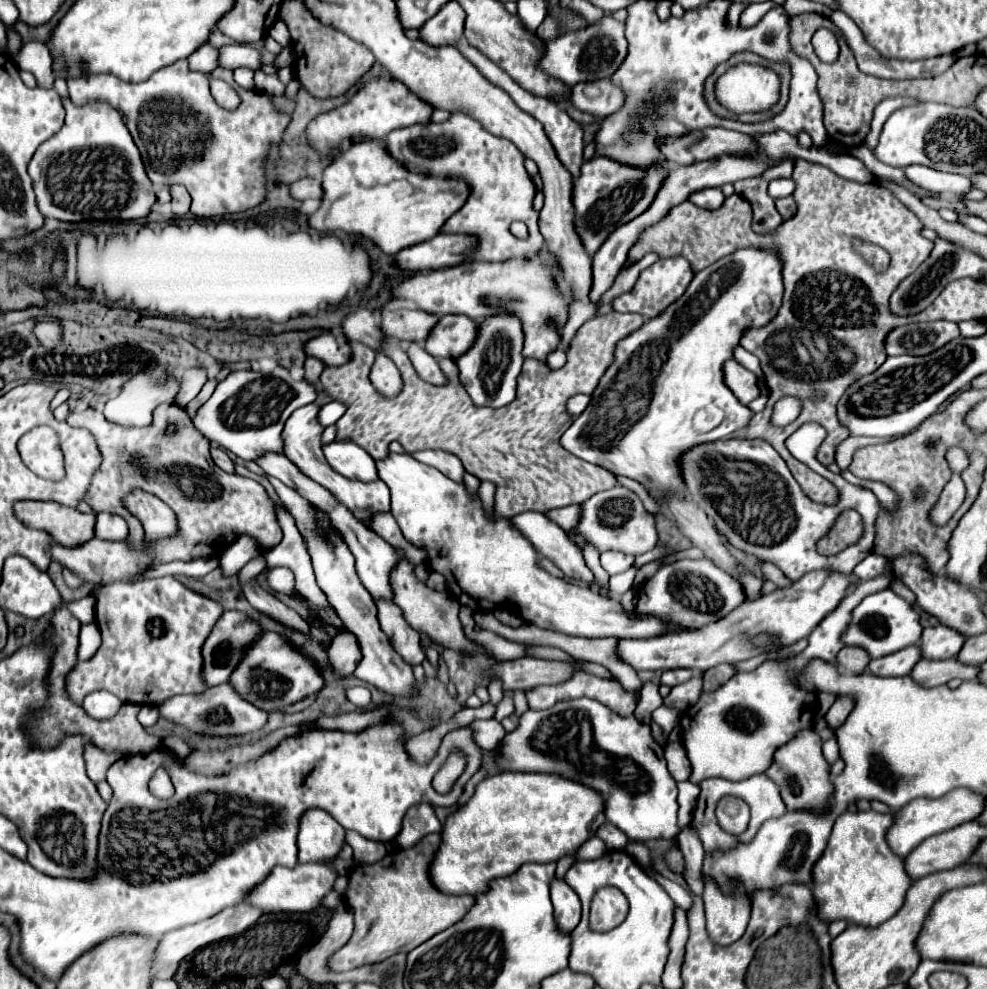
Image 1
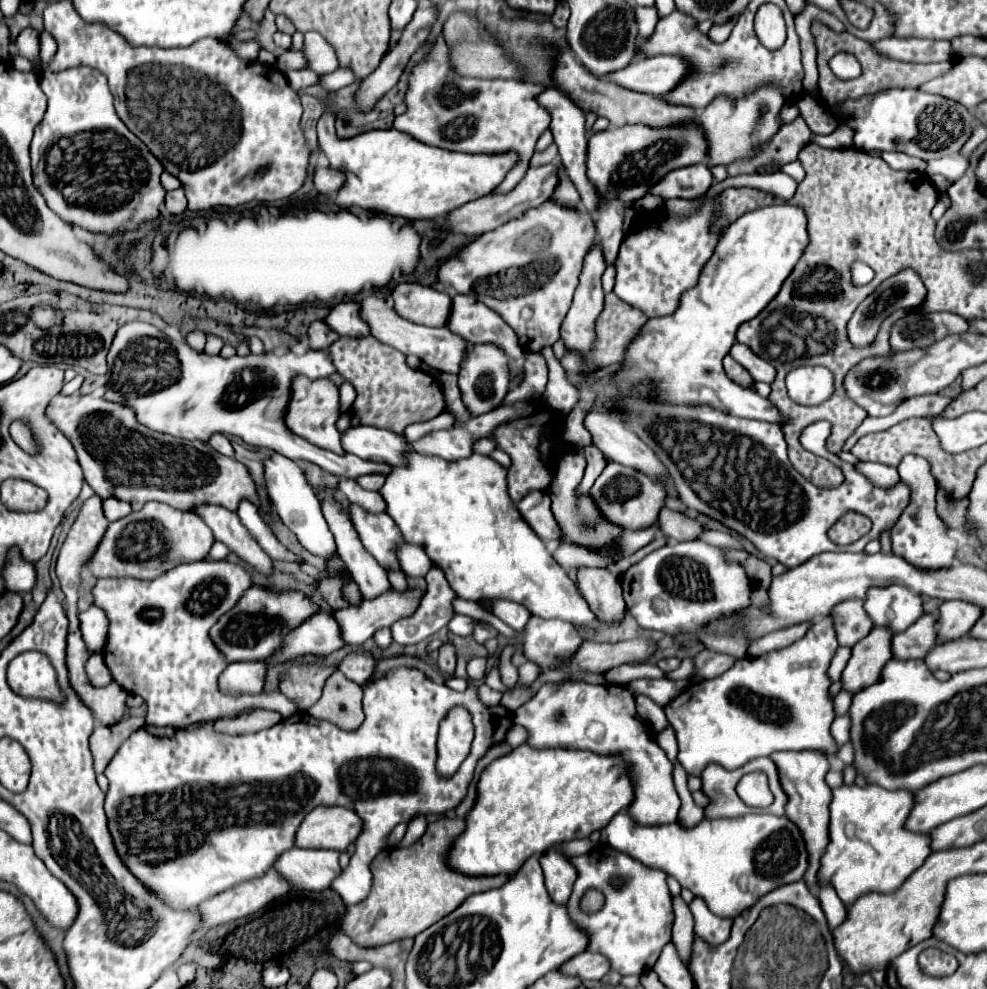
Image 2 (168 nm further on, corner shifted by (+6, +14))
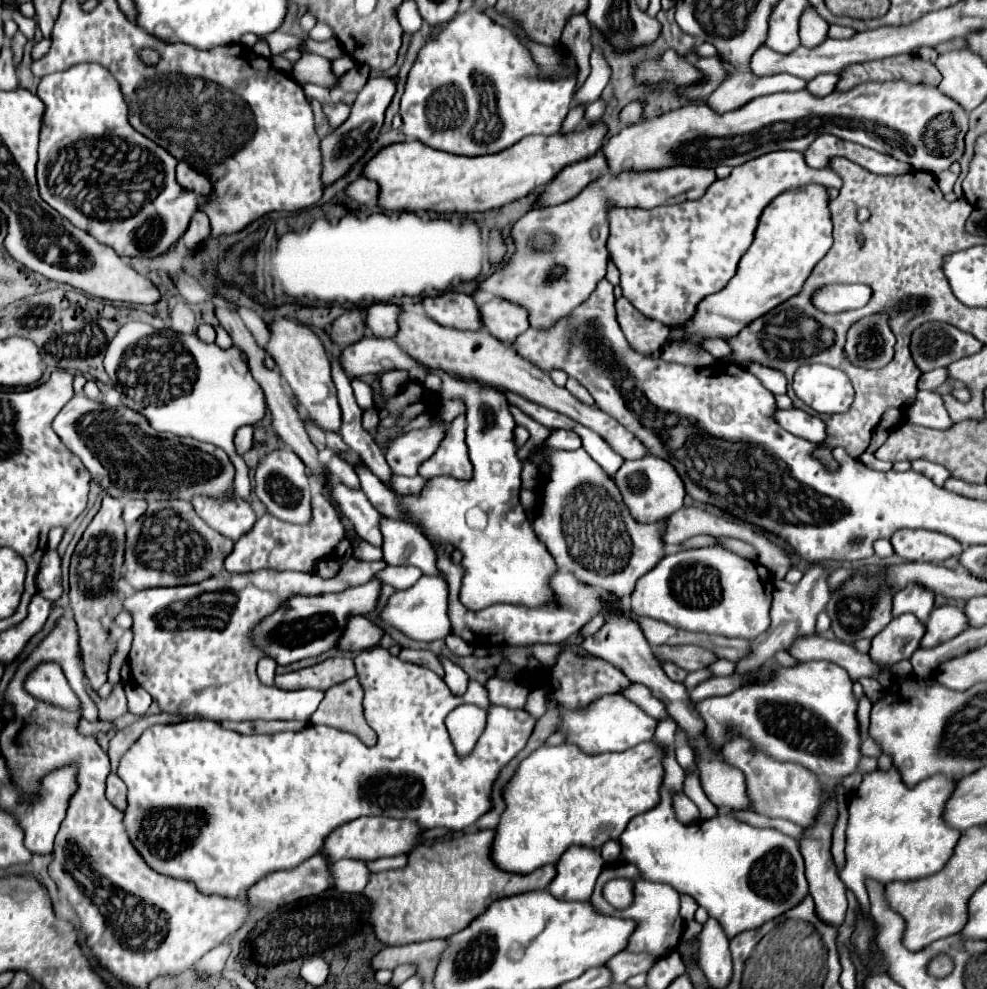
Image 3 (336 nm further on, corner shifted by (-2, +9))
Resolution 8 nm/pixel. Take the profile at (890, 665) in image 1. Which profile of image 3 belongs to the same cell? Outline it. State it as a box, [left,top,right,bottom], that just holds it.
[921,606,969,648]

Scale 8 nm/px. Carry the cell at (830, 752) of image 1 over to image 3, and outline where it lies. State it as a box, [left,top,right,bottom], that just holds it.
[857,698,871,736]

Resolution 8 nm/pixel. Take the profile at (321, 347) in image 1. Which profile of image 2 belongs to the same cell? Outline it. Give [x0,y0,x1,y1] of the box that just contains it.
[325,303,369,337]

